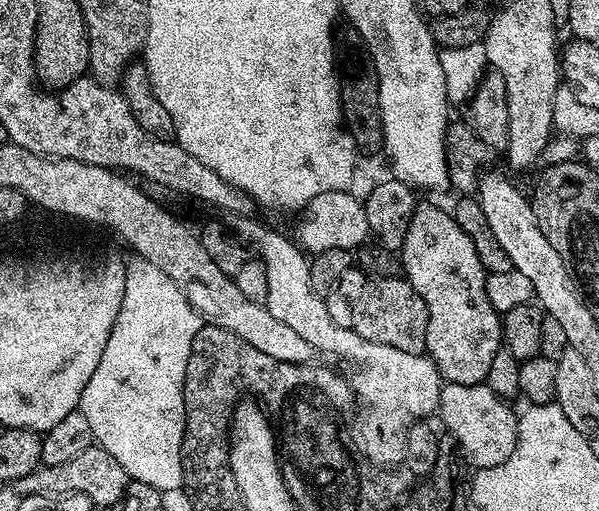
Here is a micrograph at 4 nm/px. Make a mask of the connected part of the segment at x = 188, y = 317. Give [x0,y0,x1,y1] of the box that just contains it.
[78,257,202,493]

